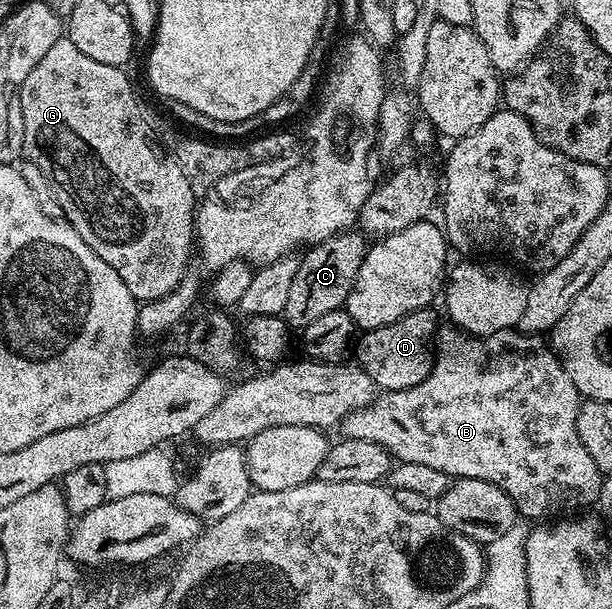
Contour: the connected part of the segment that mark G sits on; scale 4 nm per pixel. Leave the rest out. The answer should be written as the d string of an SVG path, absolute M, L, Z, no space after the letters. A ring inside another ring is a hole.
M67 38L54 42L54 46L46 50L42 62L38 62L38 66L34 66L30 74L26 74L26 82L22 82L20 101L24 123L23 155L30 162L34 162L38 170L42 170L42 174L55 189L54 193L57 202L60 203L63 219L71 224L72 229L82 238L82 242L86 242L86 246L90 246L94 254L98 254L98 258L102 258L102 262L106 262L106 266L110 266L118 274L118 278L126 282L126 290L130 290L134 299L143 302L157 300L170 294L184 279L186 275L184 267L188 264L188 255L191 252L193 255L194 252L194 213L198 207L198 199L196 200L198 192L186 178L182 166L178 166L175 159L165 149L164 153L156 145L156 140L152 137L147 122L144 121L144 112L140 109L139 102L136 101L136 92L132 89L126 73L124 68L106 66L94 58L89 58L87 54L82 54L82 50L78 50L78 46L74 46L74 42L70 42Z

